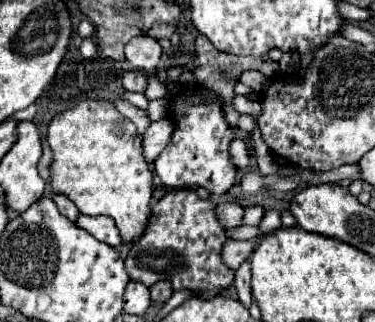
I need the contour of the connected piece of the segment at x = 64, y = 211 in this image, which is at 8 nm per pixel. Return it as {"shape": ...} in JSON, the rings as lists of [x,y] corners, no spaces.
{"shape":[[[53,195],[53,201],[55,201],[55,205],[57,205],[57,209],[59,209],[59,213],[61,215],[65,215],[67,219],[71,219],[71,221],[75,221],[75,217],[79,215],[79,211],[77,211],[77,207],[73,205],[73,201],[69,201],[65,195]]]}

